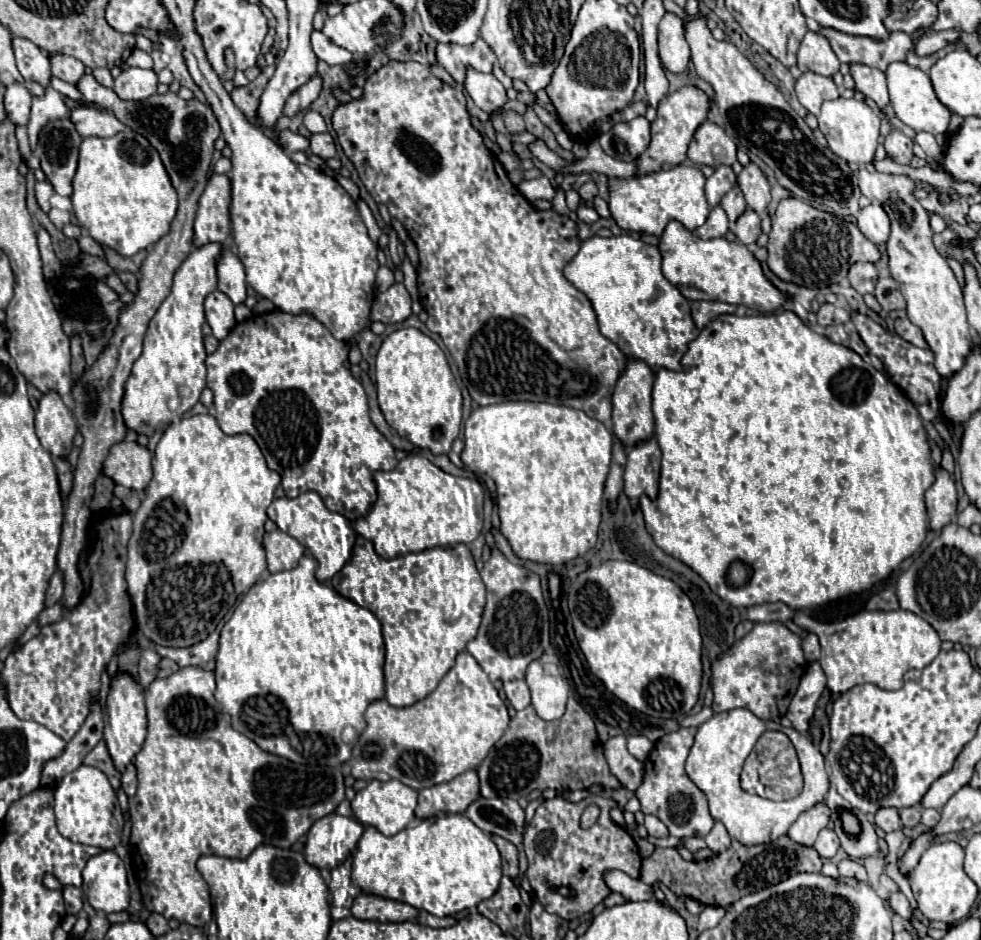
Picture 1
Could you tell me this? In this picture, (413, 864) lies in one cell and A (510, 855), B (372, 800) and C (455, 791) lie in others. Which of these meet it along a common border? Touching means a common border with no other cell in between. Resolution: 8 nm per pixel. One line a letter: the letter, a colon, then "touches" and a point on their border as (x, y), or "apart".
A: touches (499, 853)
B: touches (394, 833)
C: touches (439, 813)

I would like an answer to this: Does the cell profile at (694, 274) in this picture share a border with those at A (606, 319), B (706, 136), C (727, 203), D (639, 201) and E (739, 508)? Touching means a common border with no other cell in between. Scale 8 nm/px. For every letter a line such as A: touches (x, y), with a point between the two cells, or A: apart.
A: touches (667, 278)
B: apart
C: apart
D: touches (679, 223)
E: touches (763, 312)

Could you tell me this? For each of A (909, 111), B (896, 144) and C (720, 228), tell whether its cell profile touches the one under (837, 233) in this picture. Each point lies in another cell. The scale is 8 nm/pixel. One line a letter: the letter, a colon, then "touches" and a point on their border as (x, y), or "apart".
A: apart
B: apart
C: apart

